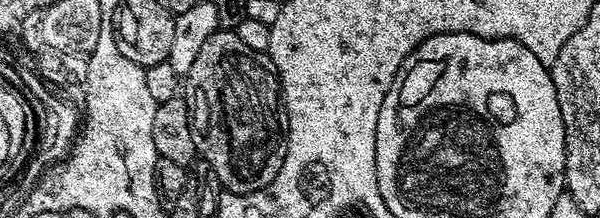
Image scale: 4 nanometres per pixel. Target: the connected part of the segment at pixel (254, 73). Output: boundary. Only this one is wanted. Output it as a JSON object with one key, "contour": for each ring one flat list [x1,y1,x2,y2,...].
{"contour":[[219,28,205,39,185,81,191,84,189,108,195,151,217,171,220,186,229,193,252,193,273,183,287,146,281,124,279,74,271,56,253,50,235,31]]}

